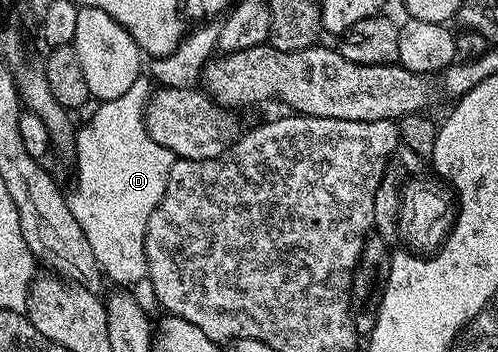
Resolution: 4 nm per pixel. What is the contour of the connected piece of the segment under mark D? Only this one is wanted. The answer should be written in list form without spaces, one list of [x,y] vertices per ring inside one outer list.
[[[139,76],[132,88],[124,96],[119,96],[111,102],[103,102],[98,106],[99,110],[87,120],[83,126],[79,125],[76,130],[76,137],[72,147],[72,155],[74,154],[74,191],[69,191],[68,201],[70,203],[70,211],[72,216],[76,216],[76,224],[80,224],[80,228],[84,228],[84,236],[88,236],[88,244],[92,244],[94,255],[98,261],[99,267],[107,279],[110,278],[114,282],[119,282],[119,287],[126,288],[129,282],[138,282],[147,277],[146,273],[146,249],[144,248],[144,240],[146,239],[146,225],[148,224],[148,216],[152,216],[152,212],[156,208],[156,204],[160,204],[160,200],[164,196],[164,188],[168,184],[168,172],[172,172],[172,164],[176,161],[174,154],[168,148],[164,148],[160,144],[156,144],[156,140],[152,140],[152,136],[148,136],[148,128],[146,127],[146,102],[150,99],[152,93],[152,82],[149,77]]]

